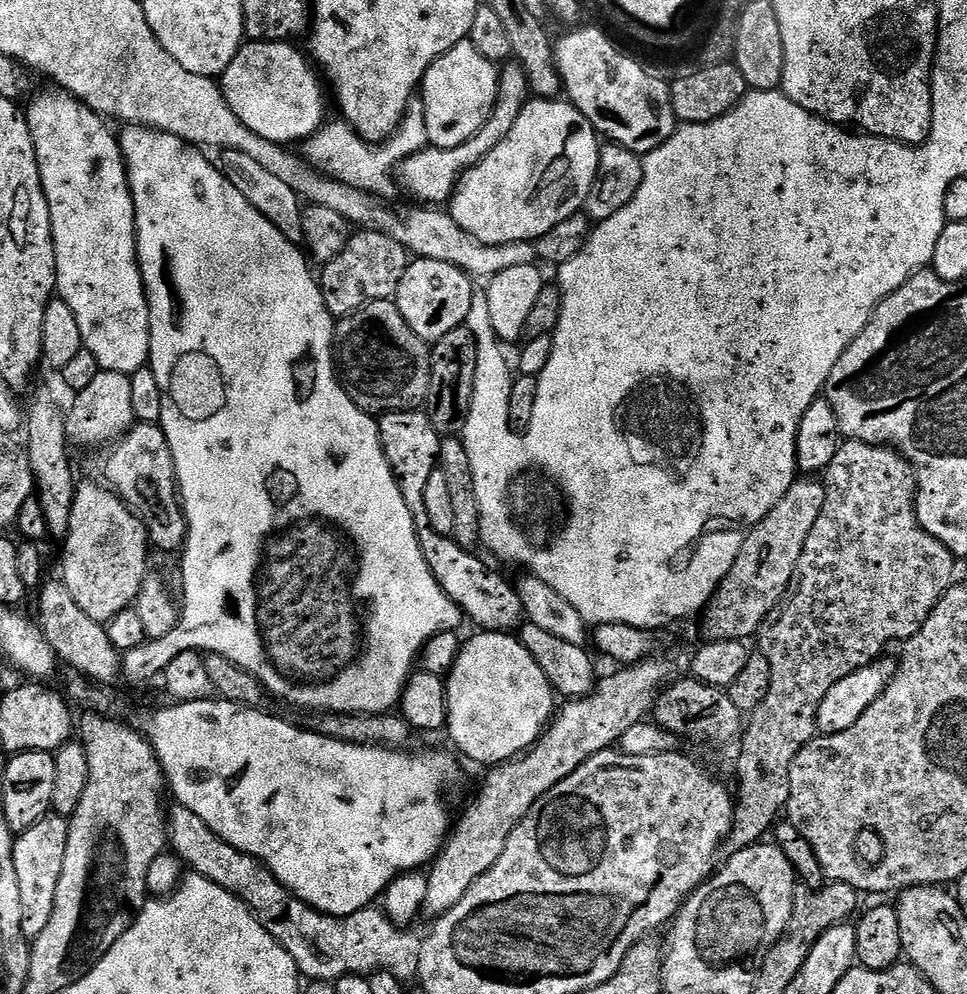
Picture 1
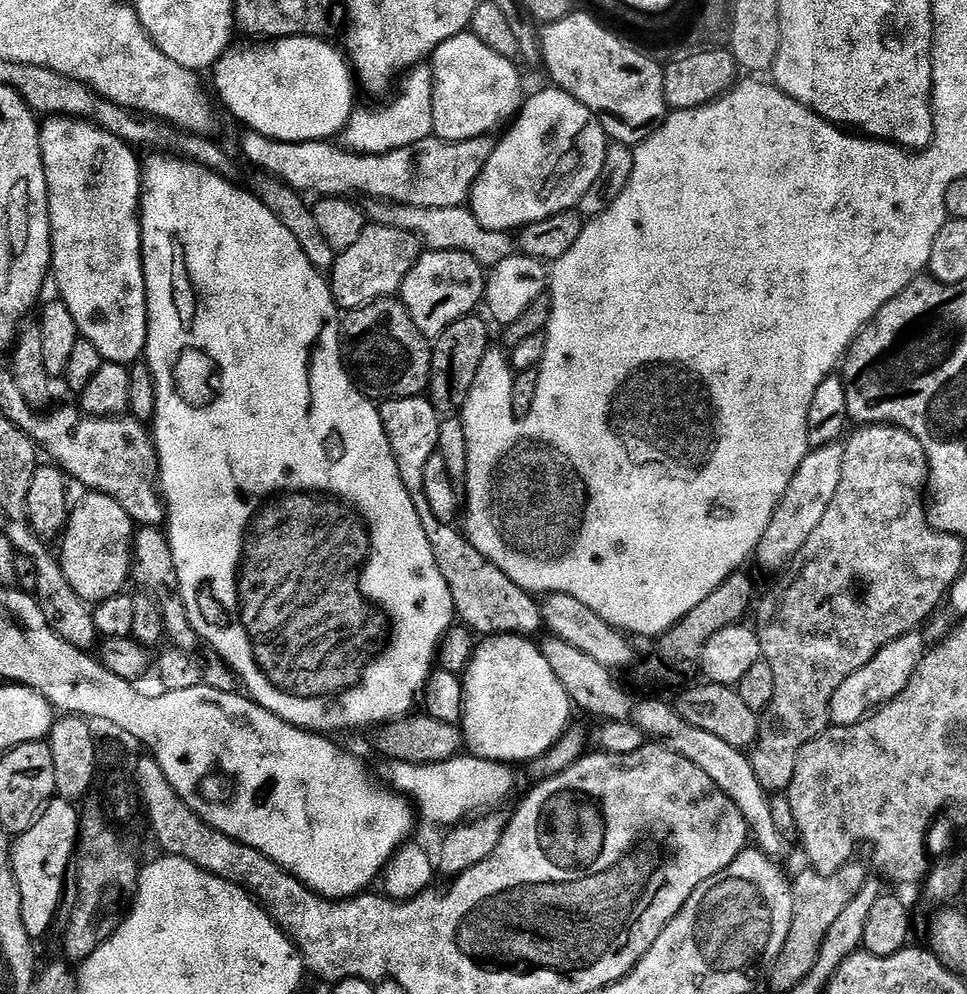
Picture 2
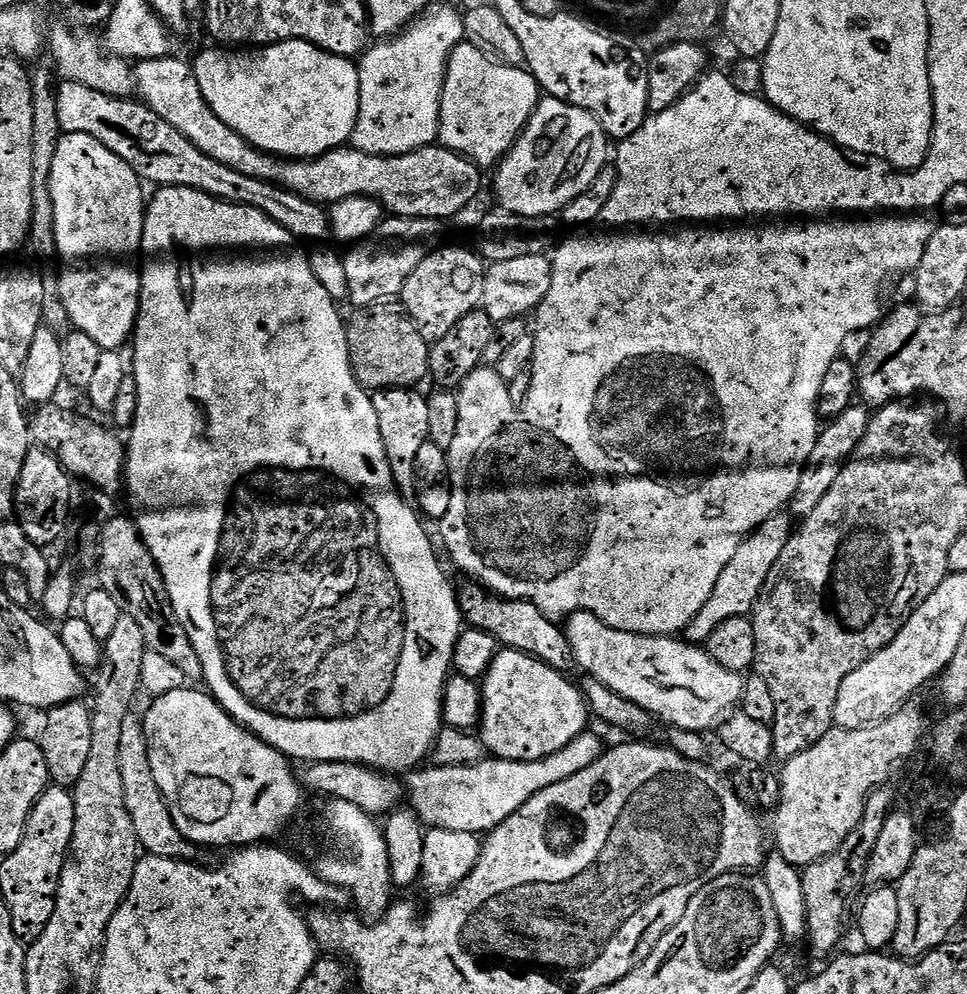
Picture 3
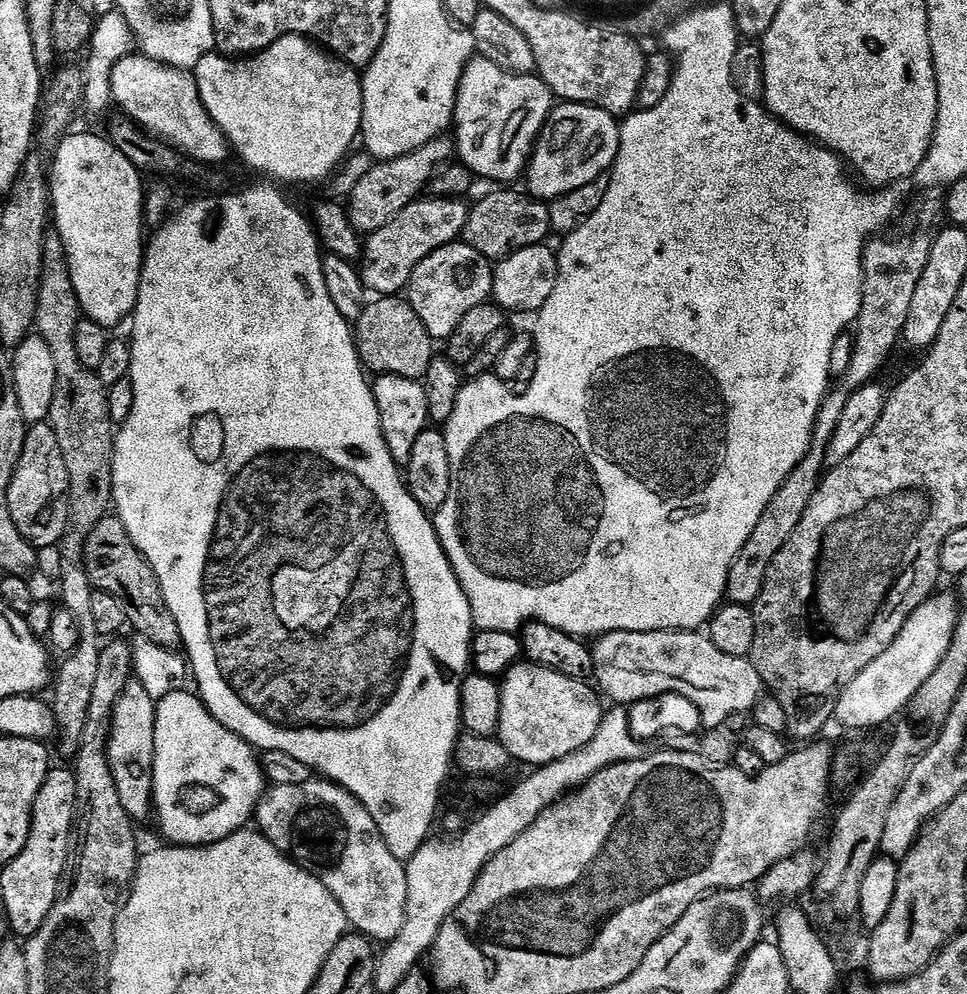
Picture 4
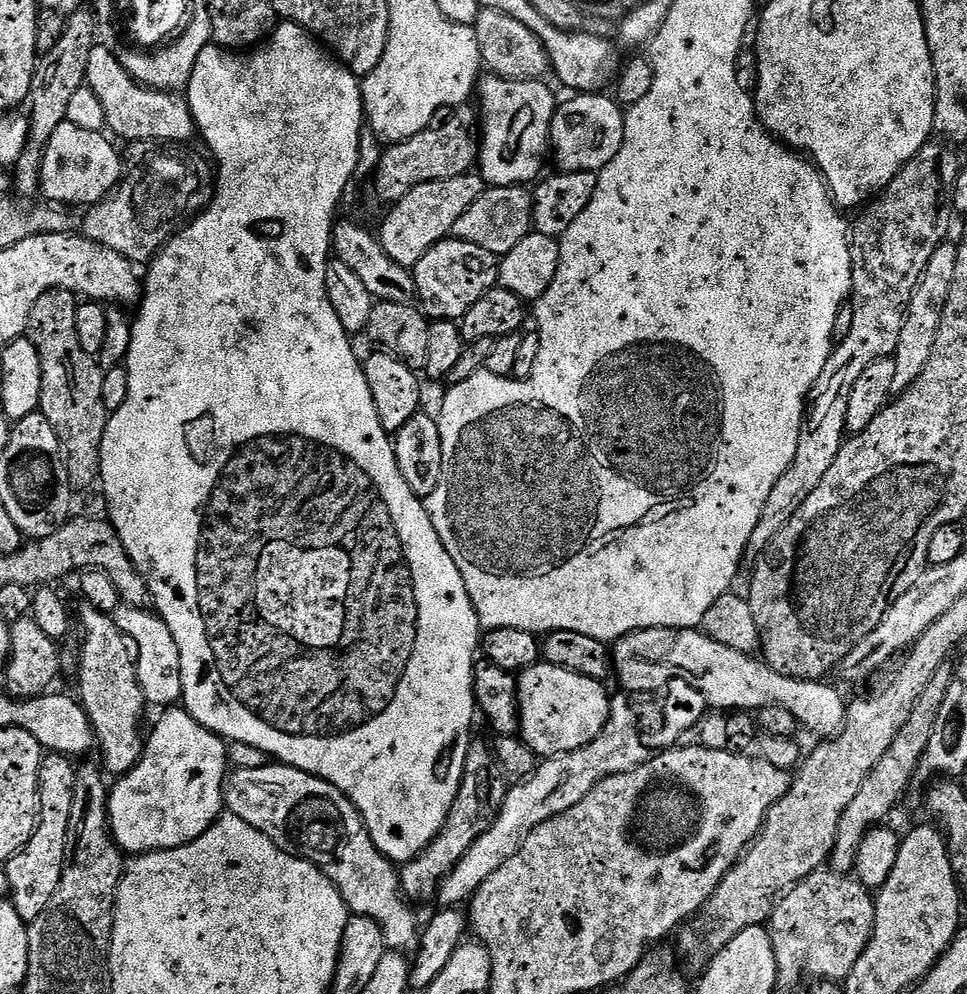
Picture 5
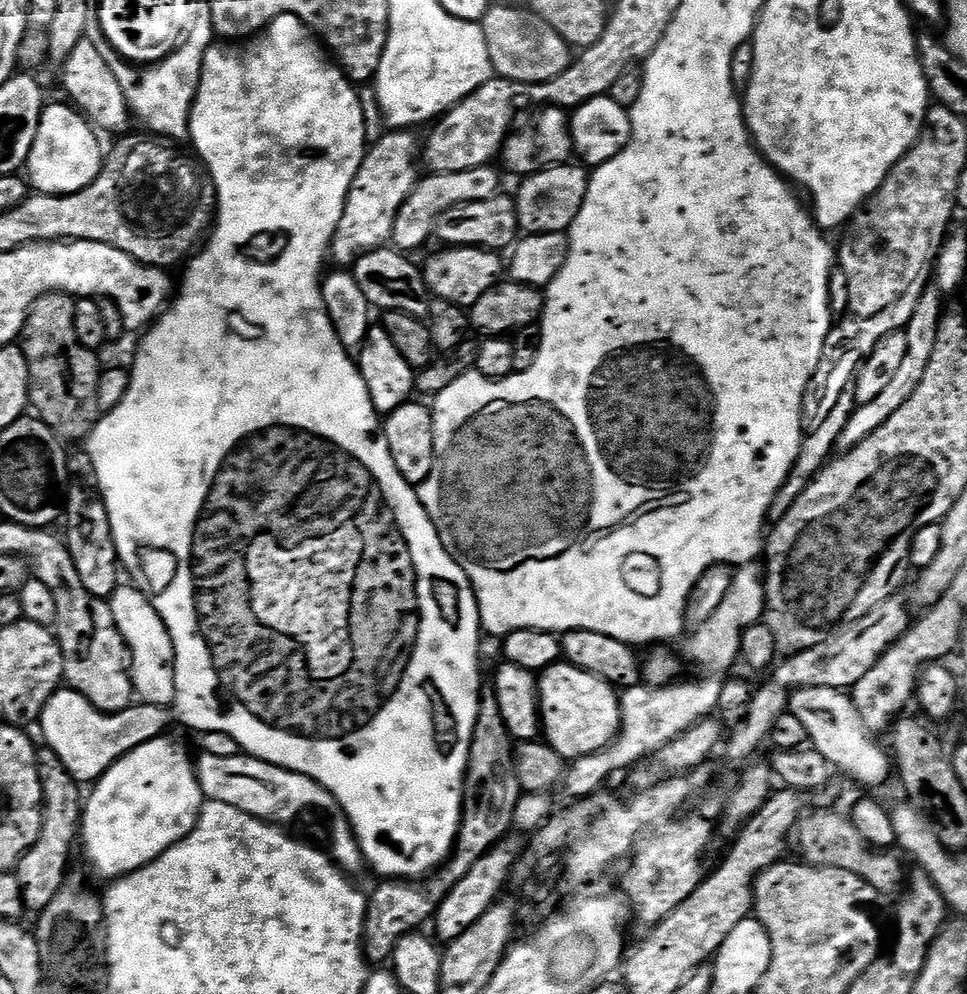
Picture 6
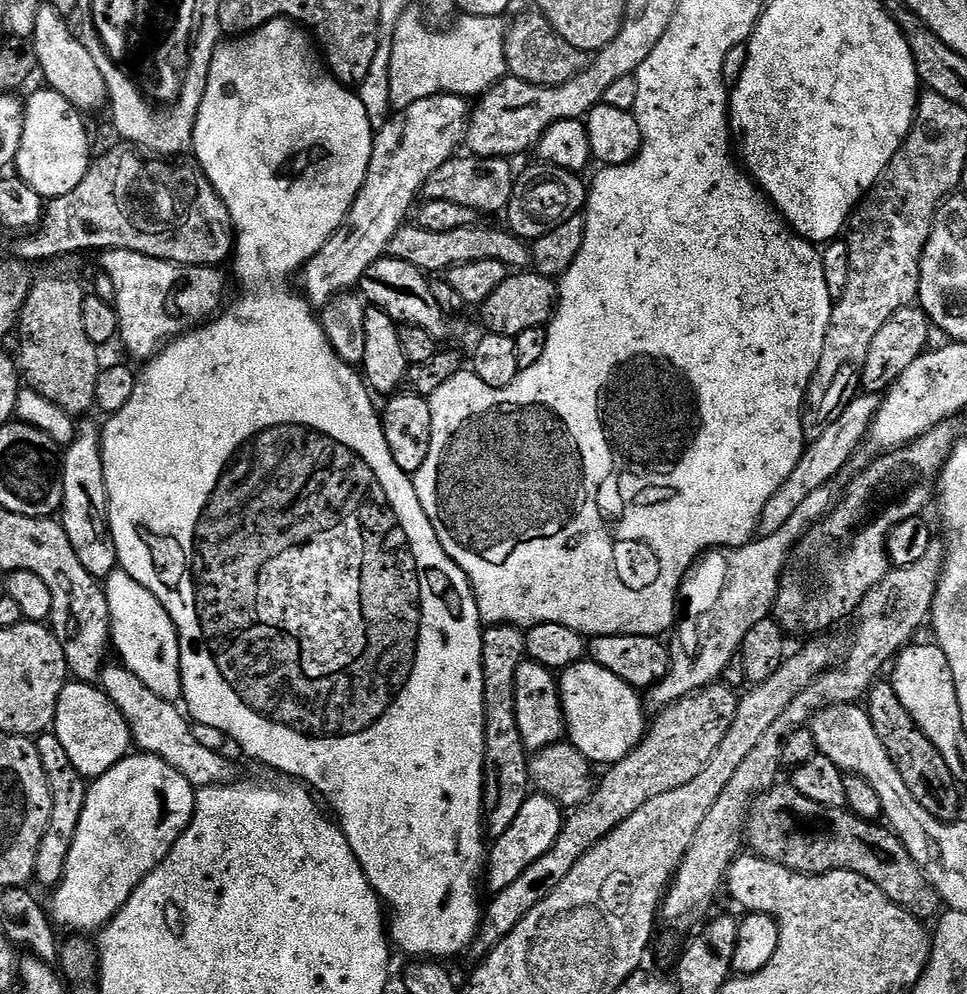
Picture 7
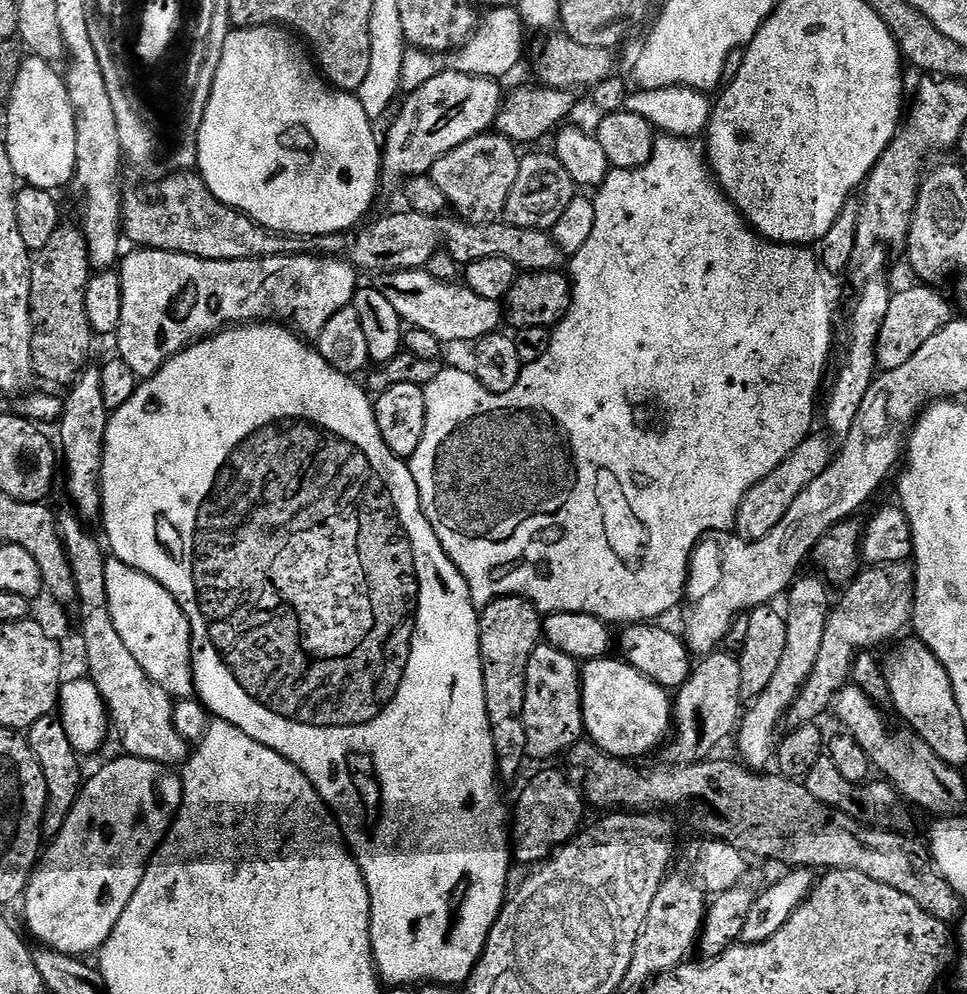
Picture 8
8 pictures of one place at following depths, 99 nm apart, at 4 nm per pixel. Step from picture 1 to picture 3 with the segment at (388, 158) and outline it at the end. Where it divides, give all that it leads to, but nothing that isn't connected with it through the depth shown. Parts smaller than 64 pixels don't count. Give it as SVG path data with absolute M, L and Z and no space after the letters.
M439 4L413 20L403 32L373 43L359 57L361 94L357 124L350 139L351 147L368 156L395 156L437 143L440 135L440 99L444 75L448 72L448 57L452 49L465 39L463 15L459 11L456 13L448 4Z

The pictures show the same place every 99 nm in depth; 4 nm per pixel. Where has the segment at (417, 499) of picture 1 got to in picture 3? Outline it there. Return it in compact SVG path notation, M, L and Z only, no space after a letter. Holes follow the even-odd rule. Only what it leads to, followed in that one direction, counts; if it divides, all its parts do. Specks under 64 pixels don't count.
M387 388L371 393L374 414L378 414L378 430L382 434L382 446L390 462L396 490L402 499L412 502L416 498L414 482L414 461L418 459L418 449L429 440L428 396L416 388ZM466 582L459 585L458 599L460 615L471 627L490 634L504 648L516 648L519 652L527 652L529 656L550 666L555 672L567 673L568 667L573 667L570 642L566 638L563 627L553 617L541 610L537 604L529 600L503 600L504 596L493 594L484 584Z

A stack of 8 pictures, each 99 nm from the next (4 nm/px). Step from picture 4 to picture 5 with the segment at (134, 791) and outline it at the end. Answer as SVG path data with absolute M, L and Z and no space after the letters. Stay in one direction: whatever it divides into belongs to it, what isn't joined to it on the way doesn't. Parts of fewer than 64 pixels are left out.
M81 603L80 608L80 628L84 631L84 641L79 641L79 668L75 672L74 681L78 687L80 687L80 694L78 693L78 701L81 707L84 708L85 713L89 718L89 722L92 724L92 731L95 732L95 743L98 745L98 750L100 748L100 756L104 759L104 764L102 763L102 768L109 777L119 778L122 776L127 776L130 770L134 770L136 763L142 758L144 753L144 745L146 743L145 733L142 731L140 733L140 723L144 720L144 708L146 709L146 701L144 695L142 694L142 686L138 682L138 674L136 673L136 658L133 649L130 647L130 641L127 636L124 635L122 630L118 630L115 619L111 615L99 612L90 603Z

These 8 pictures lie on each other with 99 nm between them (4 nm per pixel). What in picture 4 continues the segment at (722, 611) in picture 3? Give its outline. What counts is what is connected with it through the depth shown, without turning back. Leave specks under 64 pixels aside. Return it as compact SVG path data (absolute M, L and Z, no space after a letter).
M920 195L924 196L918 197L913 202L912 209L909 210L908 217L904 220L904 225L893 236L884 234L879 238L869 239L868 243L864 246L862 306L860 307L860 313L854 325L856 349L850 358L850 370L846 370L846 374L837 383L840 385L837 388L835 385L825 395L824 399L821 400L820 408L816 412L816 421L812 427L812 447L809 448L806 458L789 474L786 482L782 482L782 486L778 486L778 494L774 494L774 498L770 498L770 506L766 506L762 518L758 518L758 526L754 526L754 534L750 534L746 546L742 546L738 558L730 566L726 596L731 603L749 606L755 605L758 594L762 594L762 586L766 582L766 570L770 570L770 562L774 562L778 550L782 550L782 546L786 546L790 534L794 534L794 530L798 530L798 522L802 522L802 514L806 514L806 506L810 506L810 502L818 490L820 481L825 475L828 440L834 438L834 432L838 430L838 420L842 418L842 410L846 410L846 402L850 402L850 398L859 390L862 384L877 379L876 371L891 358L892 351L895 350L896 343L900 340L900 335L902 335L901 340L905 335L908 319L912 317L910 314L910 302L914 302L914 290L918 290L918 282L922 278L922 270L926 270L926 262L930 262L930 250L932 249L934 233L938 228L936 219L941 219L942 216L942 204L939 199L936 201L932 197L935 195Z

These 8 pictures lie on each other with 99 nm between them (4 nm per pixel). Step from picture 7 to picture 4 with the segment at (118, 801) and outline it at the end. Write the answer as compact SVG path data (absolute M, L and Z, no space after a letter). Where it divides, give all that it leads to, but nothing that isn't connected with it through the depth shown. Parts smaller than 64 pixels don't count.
M188 691L166 694L166 698L159 700L154 722L154 820L160 823L161 834L168 839L165 841L176 846L213 844L230 834L247 829L266 791L257 749L222 726L218 718L209 714L208 707L199 695L195 691Z

